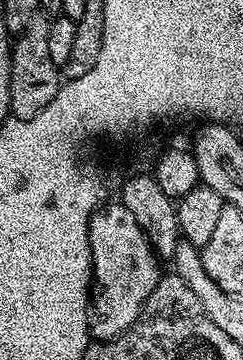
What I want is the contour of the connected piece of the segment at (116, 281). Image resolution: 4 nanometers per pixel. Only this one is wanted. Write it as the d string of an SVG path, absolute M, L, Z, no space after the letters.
M120 202L107 203L92 213L89 242L94 268L88 318L90 333L93 339L106 341L118 338L135 322L144 300L161 278L162 268L146 233Z

